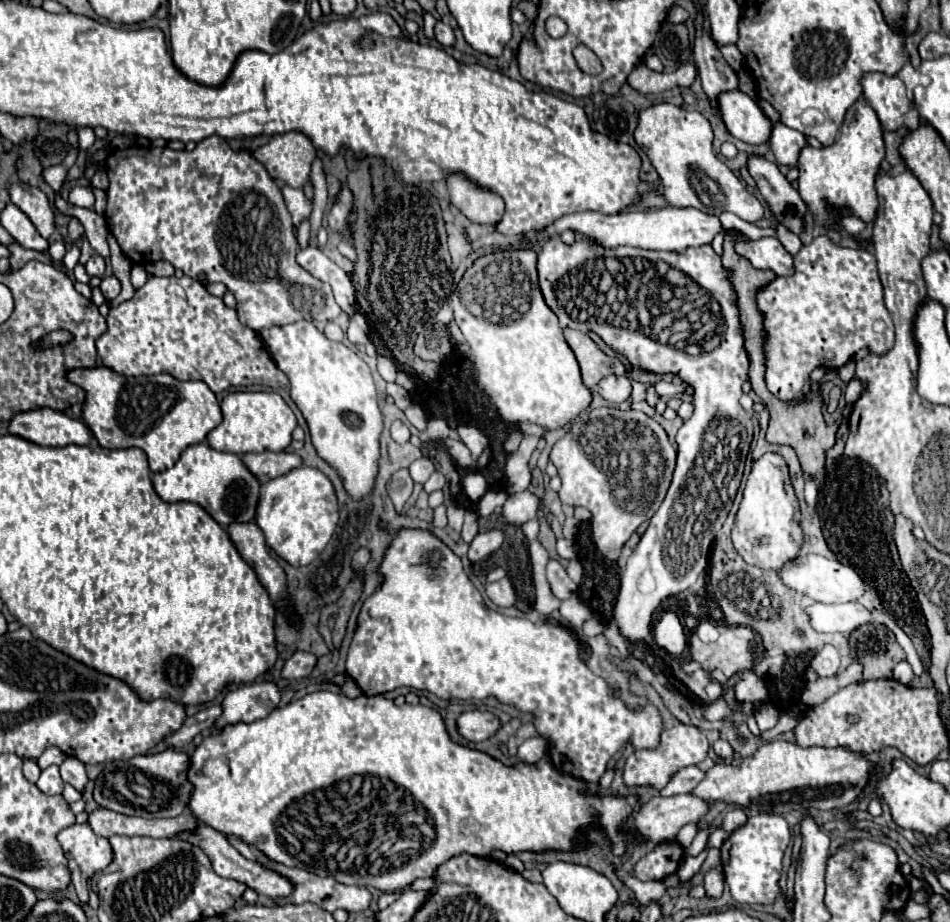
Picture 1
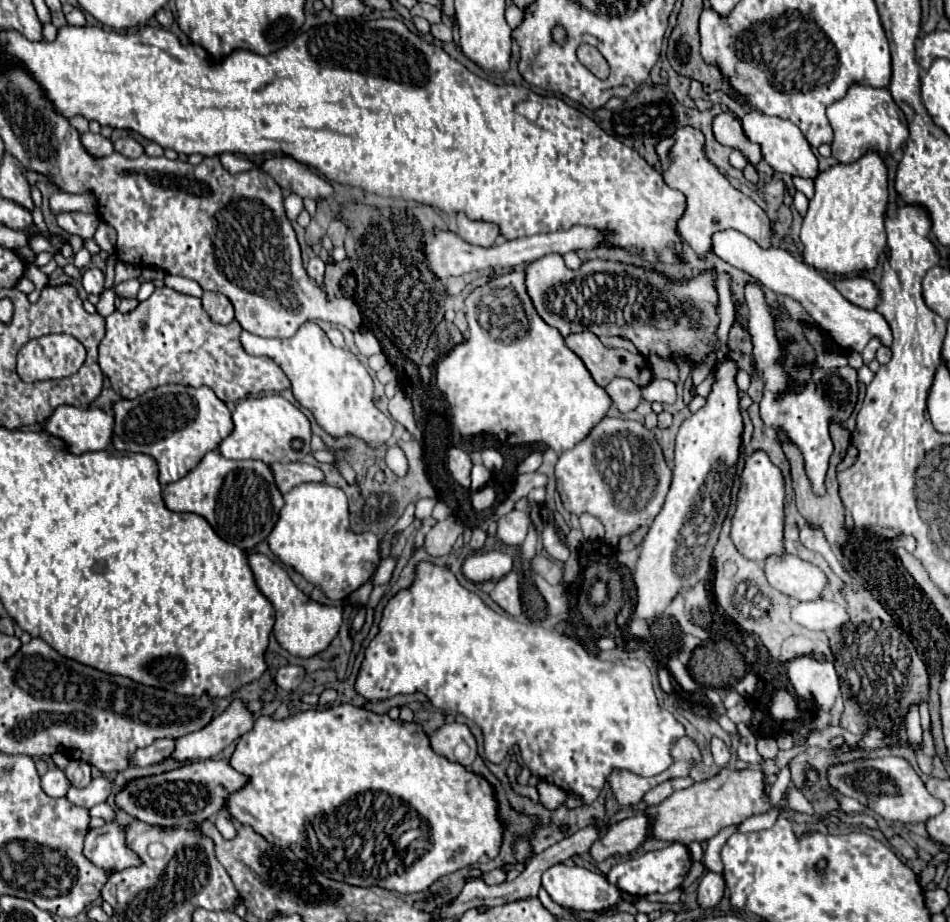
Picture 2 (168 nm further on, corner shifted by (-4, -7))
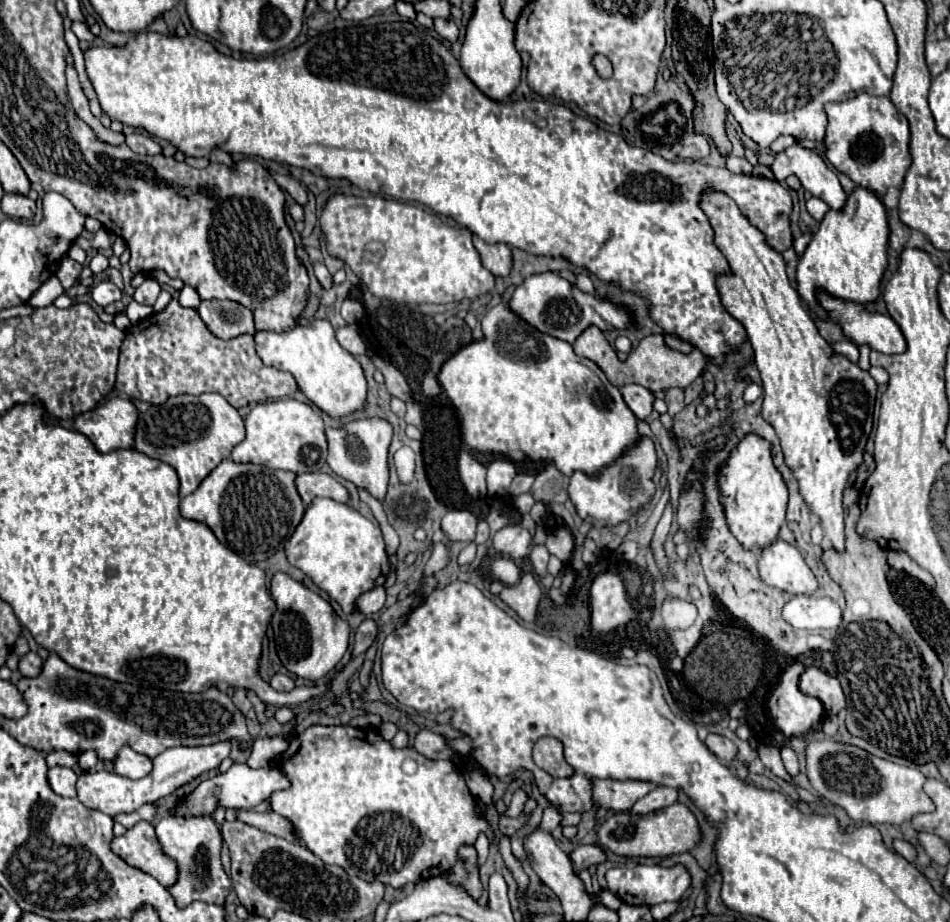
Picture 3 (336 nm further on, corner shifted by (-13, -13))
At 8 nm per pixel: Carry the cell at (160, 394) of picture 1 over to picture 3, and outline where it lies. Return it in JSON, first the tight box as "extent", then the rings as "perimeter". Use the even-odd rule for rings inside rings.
{"extent":[135,393,245,497],"perimeter":[[[203,393],[203,395],[177,395],[167,399],[165,405],[159,405],[159,411],[151,411],[143,413],[139,423],[137,423],[137,433],[135,433],[135,449],[169,463],[181,479],[181,497],[187,497],[189,493],[193,493],[199,483],[223,461],[231,457],[231,449],[241,443],[245,439],[245,427],[243,427],[243,419],[237,413],[235,407],[231,407],[225,397],[221,397],[219,393]]]}

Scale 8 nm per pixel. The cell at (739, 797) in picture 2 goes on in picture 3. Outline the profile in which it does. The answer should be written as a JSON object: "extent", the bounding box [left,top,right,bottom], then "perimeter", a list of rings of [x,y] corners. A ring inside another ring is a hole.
{"extent":[599,803,697,857],"perimeter":[[[673,803],[671,807],[647,815],[615,813],[599,827],[599,845],[621,857],[669,857],[693,849],[697,841],[697,821],[691,811],[681,803]]]}

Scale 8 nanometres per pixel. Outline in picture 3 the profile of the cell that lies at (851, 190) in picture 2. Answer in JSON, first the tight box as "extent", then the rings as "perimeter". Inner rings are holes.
{"extent":[797,187,887,321],"perimeter":[[[857,187],[855,193],[849,195],[843,211],[827,211],[797,265],[797,293],[809,311],[823,321],[831,321],[817,299],[819,291],[861,305],[875,303],[881,295],[881,279],[887,269],[887,241],[887,213],[873,191]]]}

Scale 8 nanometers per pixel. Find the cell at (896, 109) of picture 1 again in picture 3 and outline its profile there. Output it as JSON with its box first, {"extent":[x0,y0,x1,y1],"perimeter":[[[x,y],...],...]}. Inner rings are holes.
{"extent":[823,93,911,197],"perimeter":[[[859,93],[841,103],[827,103],[827,133],[823,137],[825,159],[855,185],[883,197],[889,187],[901,189],[903,177],[911,165],[909,153],[909,123],[895,109],[889,97],[873,97]]]}

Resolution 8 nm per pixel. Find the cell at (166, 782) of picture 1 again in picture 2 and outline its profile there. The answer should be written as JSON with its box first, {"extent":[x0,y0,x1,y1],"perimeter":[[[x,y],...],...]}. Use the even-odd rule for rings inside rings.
{"extent":[114,759,244,825],"perimeter":[[[200,759],[160,775],[130,779],[124,789],[116,793],[114,805],[130,817],[150,825],[186,825],[190,821],[204,821],[218,813],[224,807],[226,797],[240,789],[244,783],[244,775],[234,771],[226,759]]]}

